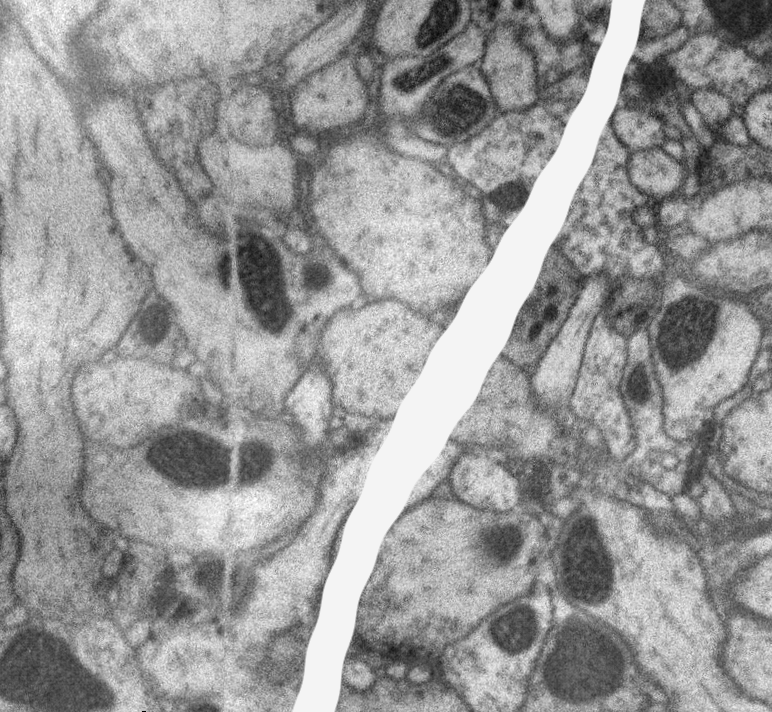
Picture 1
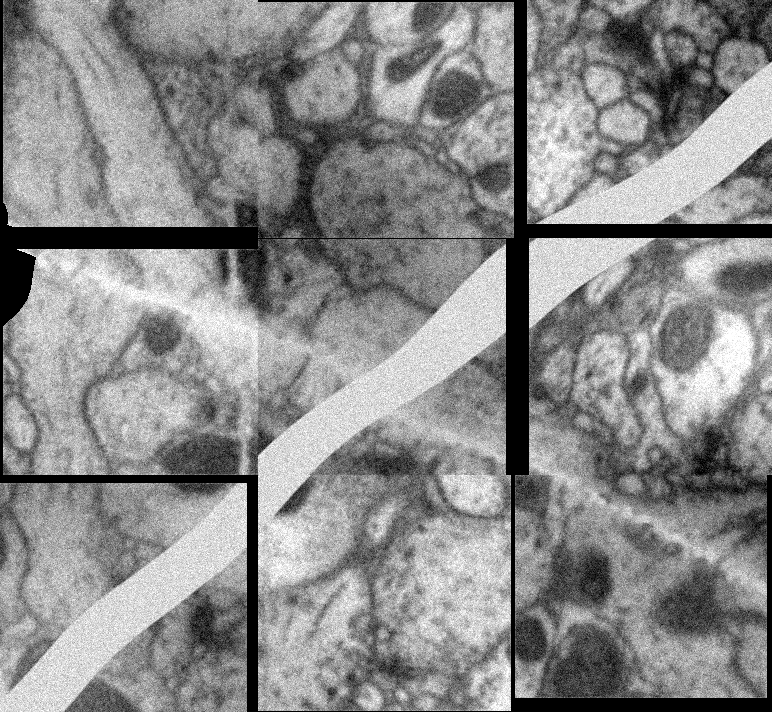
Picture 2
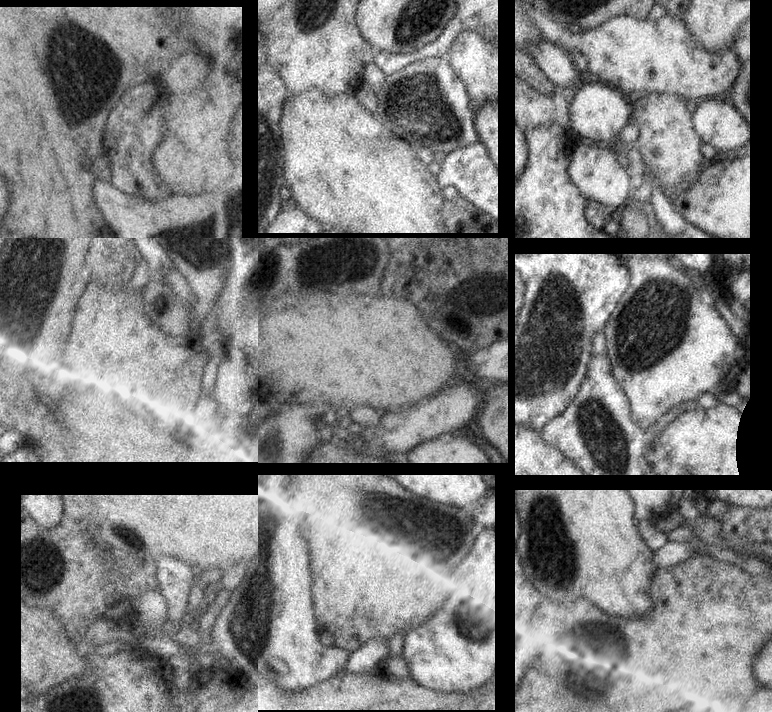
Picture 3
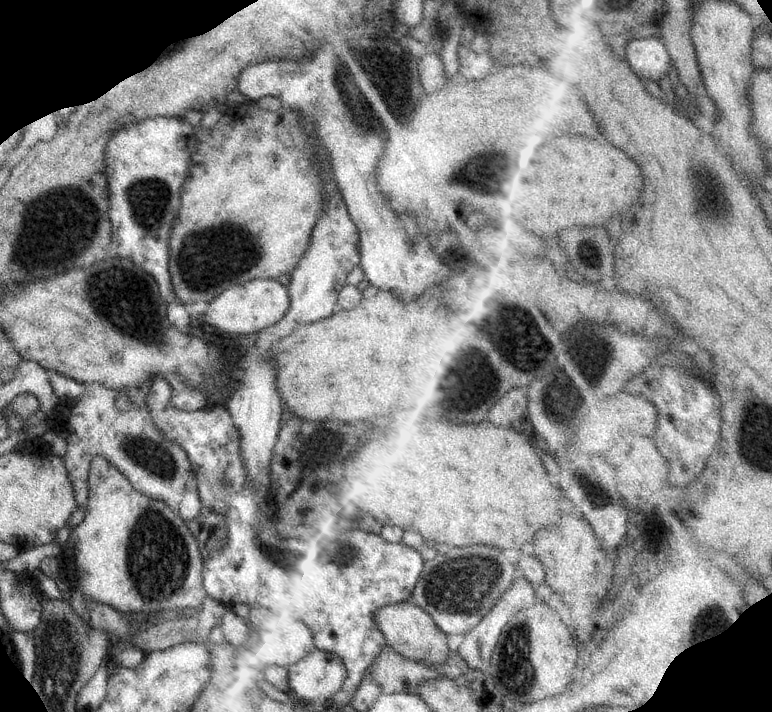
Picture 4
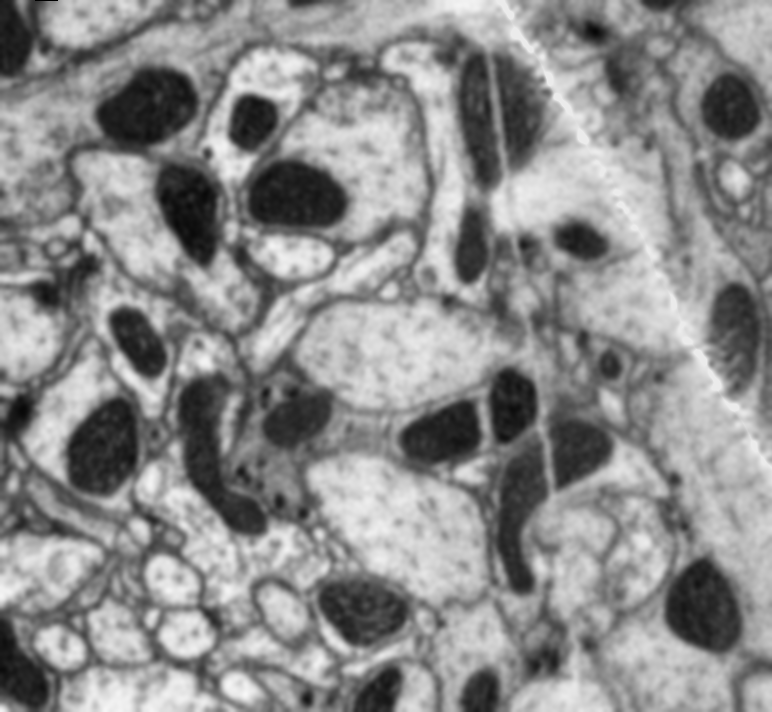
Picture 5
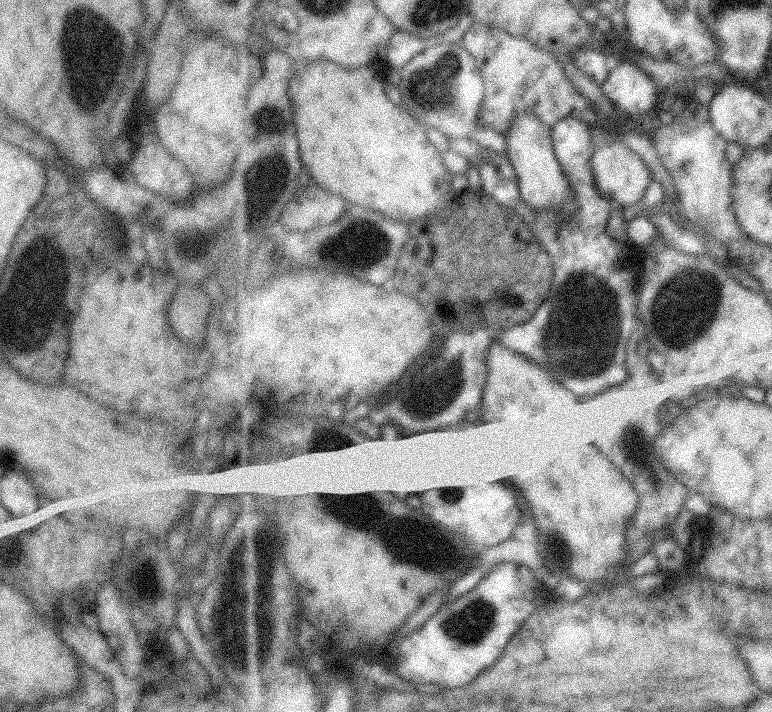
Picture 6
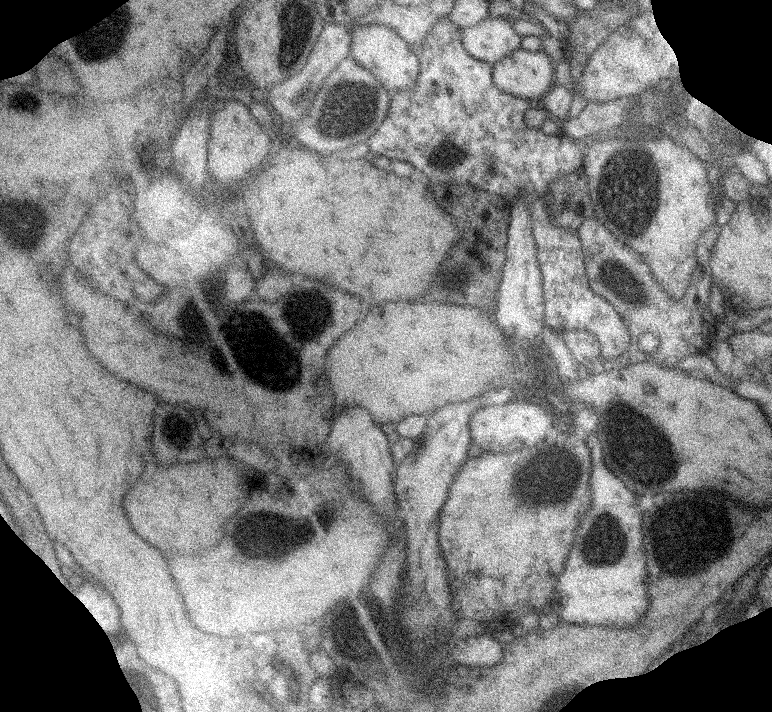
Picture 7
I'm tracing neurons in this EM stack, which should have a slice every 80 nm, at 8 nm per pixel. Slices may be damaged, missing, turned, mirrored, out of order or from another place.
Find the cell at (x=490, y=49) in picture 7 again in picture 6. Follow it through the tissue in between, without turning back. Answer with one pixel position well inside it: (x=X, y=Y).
(x=632, y=89)

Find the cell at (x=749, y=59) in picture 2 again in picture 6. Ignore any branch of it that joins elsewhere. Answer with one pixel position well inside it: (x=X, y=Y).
(x=742, y=114)

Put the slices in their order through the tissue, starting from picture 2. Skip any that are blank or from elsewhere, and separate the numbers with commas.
2, 1, 7, 4, 5, 3, 6

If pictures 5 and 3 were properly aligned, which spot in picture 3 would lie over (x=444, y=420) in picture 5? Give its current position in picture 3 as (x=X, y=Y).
(x=325, y=278)

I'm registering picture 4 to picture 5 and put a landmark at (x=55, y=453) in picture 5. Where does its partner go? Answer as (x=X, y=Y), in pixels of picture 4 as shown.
(x=113, y=585)

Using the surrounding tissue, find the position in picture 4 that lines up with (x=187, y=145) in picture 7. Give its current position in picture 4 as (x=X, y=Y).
(x=610, y=537)

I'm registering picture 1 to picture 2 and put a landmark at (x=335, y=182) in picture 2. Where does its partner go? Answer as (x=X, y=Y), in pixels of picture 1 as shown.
(x=340, y=192)

